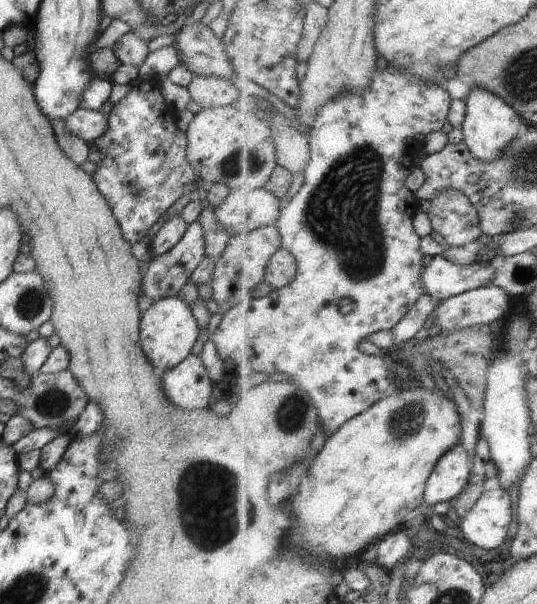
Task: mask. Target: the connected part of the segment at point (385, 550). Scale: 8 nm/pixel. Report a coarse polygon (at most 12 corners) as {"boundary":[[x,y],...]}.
{"boundary":[[401,530],[379,540],[375,562],[391,571],[410,558]]}

